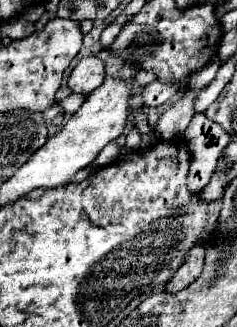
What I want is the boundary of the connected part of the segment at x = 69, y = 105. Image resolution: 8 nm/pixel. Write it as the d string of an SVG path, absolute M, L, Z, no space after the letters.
M71 94L71 96L67 96L67 98L63 98L61 102L57 102L65 112L69 112L69 114L73 114L73 112L77 112L79 108L81 108L81 104L83 104L83 100L85 100L85 96L81 96L81 94Z

